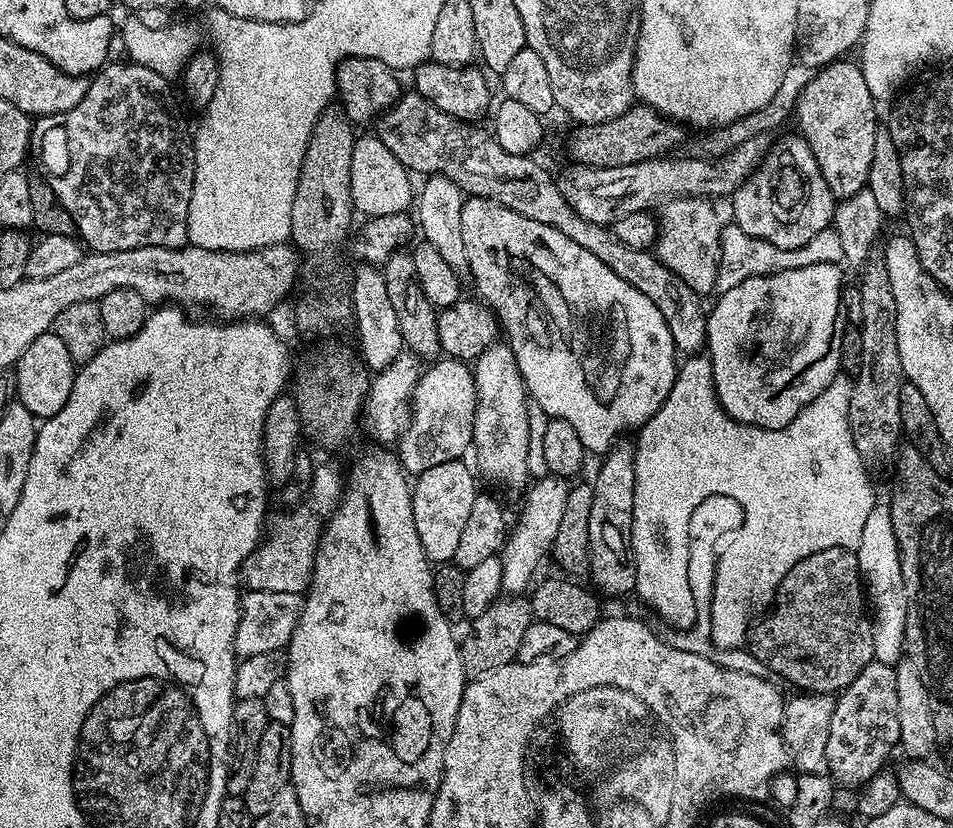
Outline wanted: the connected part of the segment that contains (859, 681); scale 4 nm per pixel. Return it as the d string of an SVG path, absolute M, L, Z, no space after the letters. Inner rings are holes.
M873 659L835 697L836 705L830 718L829 737L826 741L824 764L827 775L837 785L859 789L882 772L888 755L900 742L898 730L898 682L893 665Z

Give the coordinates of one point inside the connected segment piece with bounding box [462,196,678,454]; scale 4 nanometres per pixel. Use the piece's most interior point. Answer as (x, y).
(592, 351)

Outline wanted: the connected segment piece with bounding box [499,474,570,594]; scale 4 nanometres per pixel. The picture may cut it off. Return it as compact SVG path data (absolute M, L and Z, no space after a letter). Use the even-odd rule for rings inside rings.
M544 474L537 484L532 482L527 485L528 497L524 500L524 513L517 524L511 525L503 549L499 553L502 562L502 589L505 593L523 593L523 588L527 589L533 583L532 575L539 570L544 554L549 553L554 542L554 534L558 534L562 513L566 510L569 487L569 481L565 477L551 474Z

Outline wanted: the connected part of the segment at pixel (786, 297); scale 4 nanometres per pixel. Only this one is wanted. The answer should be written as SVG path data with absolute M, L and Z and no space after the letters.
M835 264L782 270L778 274L746 278L746 282L738 282L738 286L715 297L716 305L708 312L706 355L712 364L716 397L727 416L755 428L785 428L836 379L841 371L836 323L842 320L841 291L846 284L840 270Z

